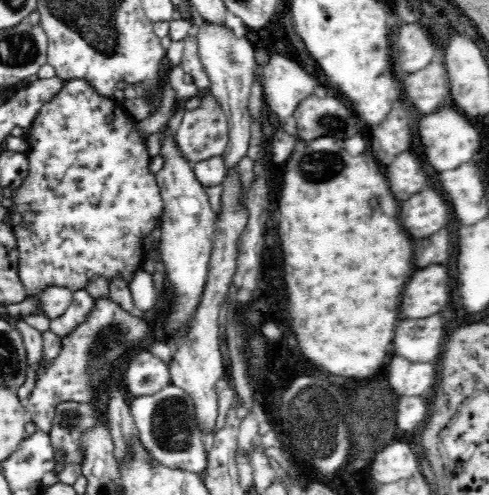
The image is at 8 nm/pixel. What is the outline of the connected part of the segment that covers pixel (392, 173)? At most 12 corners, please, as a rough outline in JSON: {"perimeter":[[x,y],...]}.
{"perimeter":[[401,152],[386,166],[396,200],[408,200],[426,184],[418,158]]}

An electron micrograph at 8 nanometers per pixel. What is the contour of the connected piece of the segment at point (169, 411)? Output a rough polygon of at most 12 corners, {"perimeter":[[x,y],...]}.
{"perimeter":[[185,392],[131,397],[141,441],[172,468],[205,471]]}

